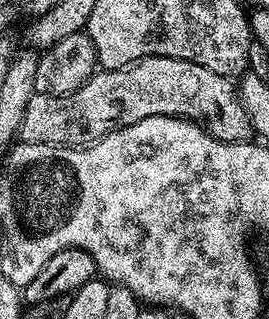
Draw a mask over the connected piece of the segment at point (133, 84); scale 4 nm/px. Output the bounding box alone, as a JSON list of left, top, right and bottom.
[18,55,253,147]

